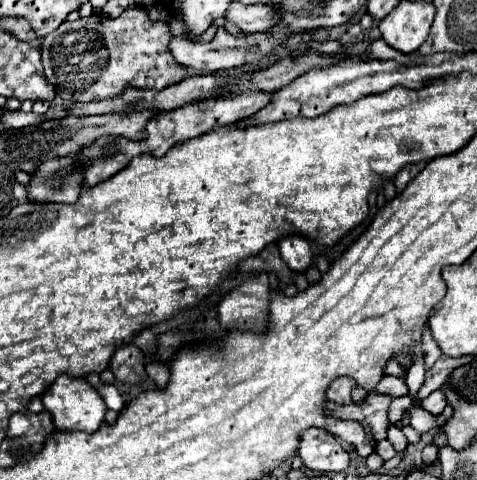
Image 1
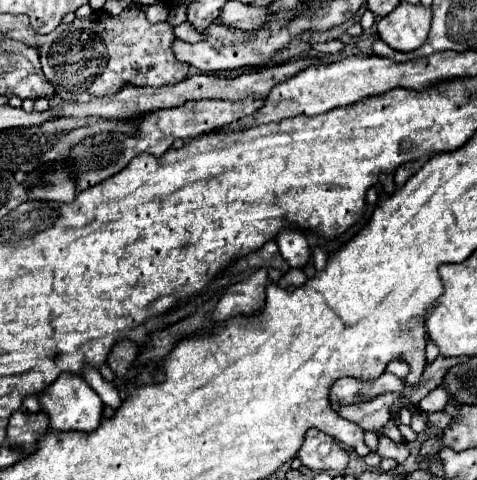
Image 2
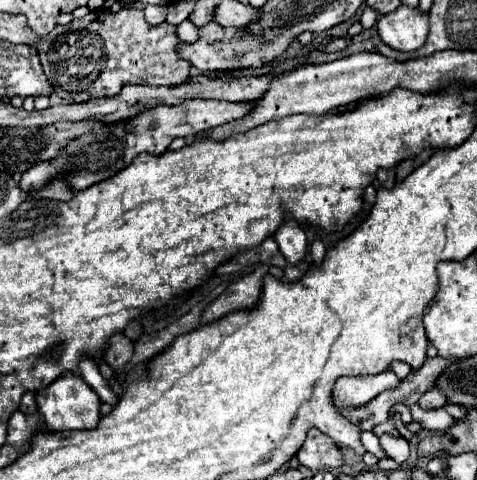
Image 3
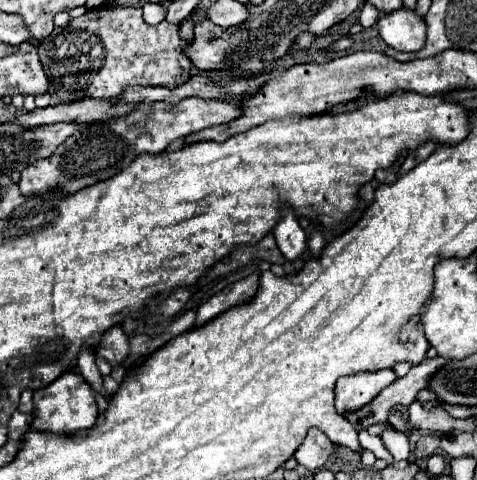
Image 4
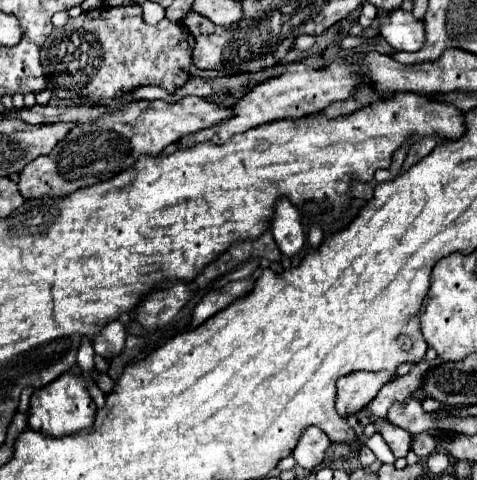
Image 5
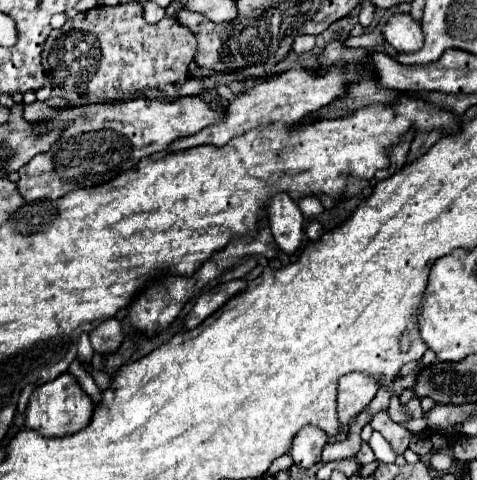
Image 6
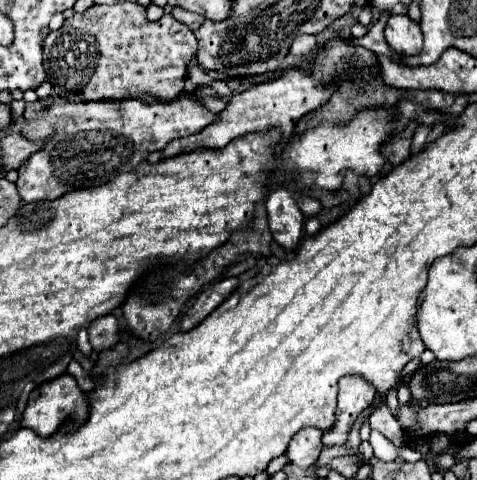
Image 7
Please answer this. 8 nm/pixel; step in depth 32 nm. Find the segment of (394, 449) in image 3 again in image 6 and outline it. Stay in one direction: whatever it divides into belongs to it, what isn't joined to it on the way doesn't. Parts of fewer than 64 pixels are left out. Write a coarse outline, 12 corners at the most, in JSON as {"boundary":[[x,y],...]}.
{"boundary":[[374,418],[372,426],[390,442],[396,454],[406,452],[412,434],[388,418]]}

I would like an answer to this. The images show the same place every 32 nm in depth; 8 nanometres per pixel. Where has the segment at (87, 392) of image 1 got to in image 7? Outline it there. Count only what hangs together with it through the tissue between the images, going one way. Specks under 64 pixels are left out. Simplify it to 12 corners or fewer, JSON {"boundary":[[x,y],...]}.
{"boundary":[[74,376],[38,386],[22,426],[52,436],[88,416]]}

